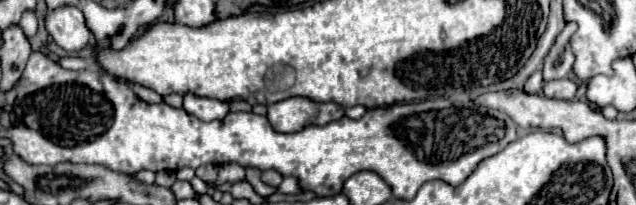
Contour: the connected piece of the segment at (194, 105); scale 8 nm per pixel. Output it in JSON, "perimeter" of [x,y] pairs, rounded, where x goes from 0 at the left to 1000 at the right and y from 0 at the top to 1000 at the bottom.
{"perimeter":[[[292,459],[289,468],[289,537],[305,556],[314,585],[336,585],[336,576],[352,576],[362,537],[358,507],[336,488],[336,478],[318,478],[318,468],[305,468],[305,459]]]}

